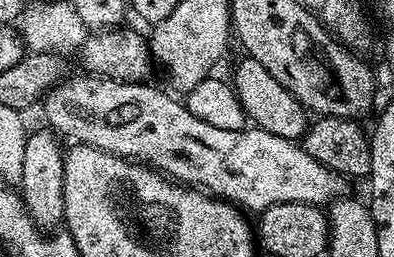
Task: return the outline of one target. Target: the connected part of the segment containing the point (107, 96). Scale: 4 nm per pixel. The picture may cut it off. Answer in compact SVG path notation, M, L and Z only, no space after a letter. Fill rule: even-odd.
M80 73L77 79L65 78L42 100L44 119L49 123L45 124L57 136L65 140L72 139L68 141L73 144L85 143L123 159L143 163L177 183L234 203L250 213L265 211L272 203L305 203L323 208L332 200L343 199L349 194L349 180L334 169L322 165L322 161L314 161L314 157L310 157L310 153L306 153L299 142L266 133L255 125L249 125L243 131L214 129L214 125L198 121L187 105L176 100L179 98L175 94L167 90L159 91L150 84L148 81L126 83L122 79L105 79L95 73Z

